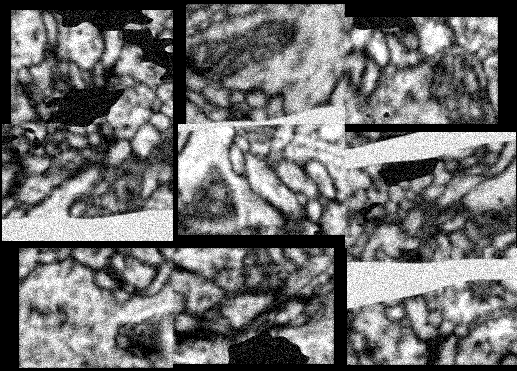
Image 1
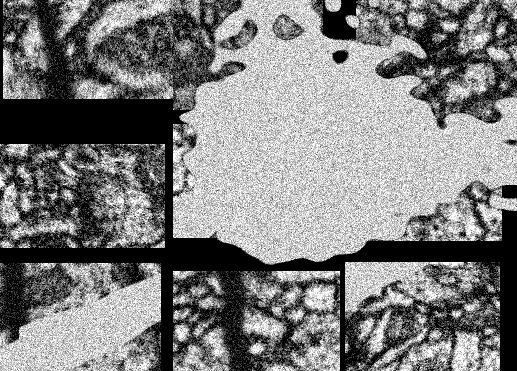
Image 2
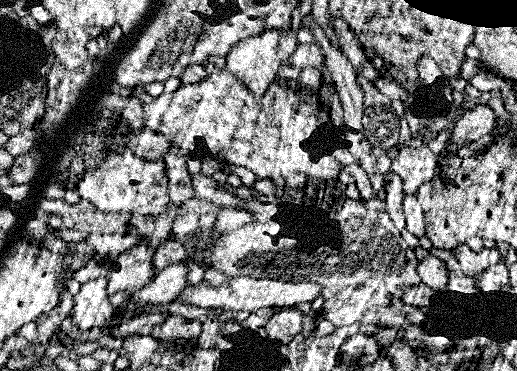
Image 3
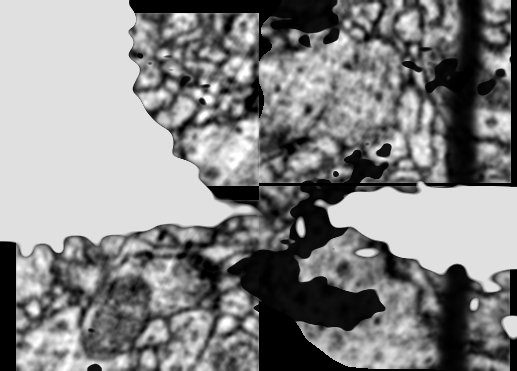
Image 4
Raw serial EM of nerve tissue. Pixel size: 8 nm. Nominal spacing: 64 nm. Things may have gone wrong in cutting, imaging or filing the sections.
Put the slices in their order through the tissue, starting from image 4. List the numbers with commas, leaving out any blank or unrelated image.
4, 3, 2, 1

